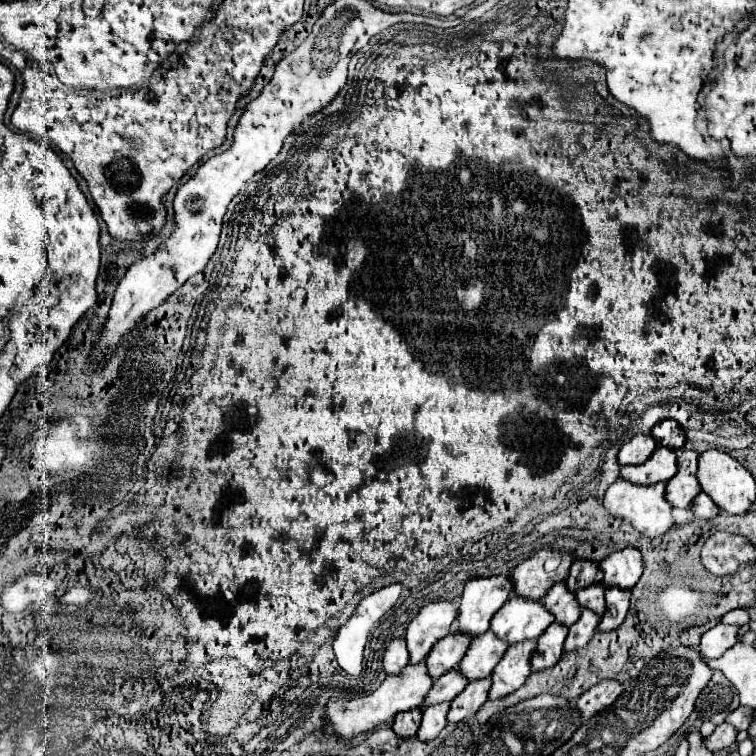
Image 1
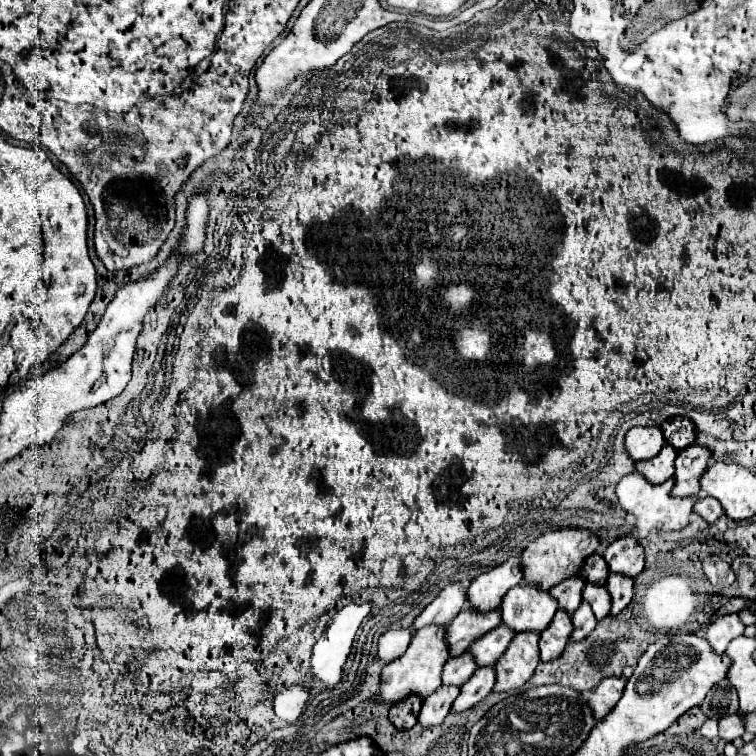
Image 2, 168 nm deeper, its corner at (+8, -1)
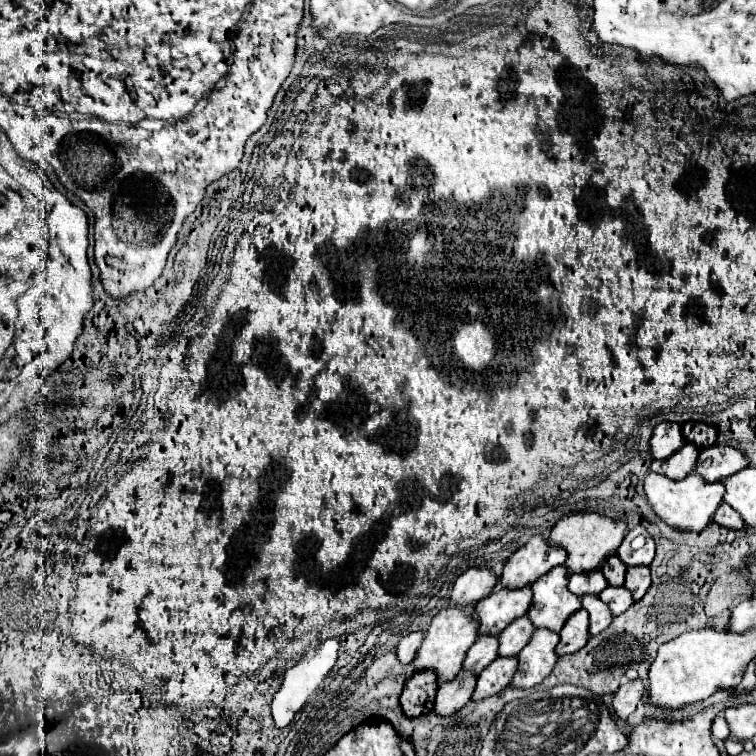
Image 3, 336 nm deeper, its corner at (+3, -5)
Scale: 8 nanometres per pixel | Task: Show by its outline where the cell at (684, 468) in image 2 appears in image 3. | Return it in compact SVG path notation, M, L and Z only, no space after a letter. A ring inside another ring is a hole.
M718 442L710 448L700 450L694 470L702 476L704 482L712 484L724 476L734 474L736 470L742 470L744 466L748 466L748 458L742 452Z

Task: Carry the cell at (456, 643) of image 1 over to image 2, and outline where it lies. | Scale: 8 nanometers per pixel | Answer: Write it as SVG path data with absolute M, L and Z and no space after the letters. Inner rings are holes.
M463 608L447 628L451 656L463 654L477 638L501 624L501 610L479 612L475 608Z

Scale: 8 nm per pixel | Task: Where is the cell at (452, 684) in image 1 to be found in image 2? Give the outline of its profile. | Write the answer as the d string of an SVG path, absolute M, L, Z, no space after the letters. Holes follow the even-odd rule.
M469 650L465 654L453 656L447 660L443 668L443 684L463 686L473 676L475 670L477 670L477 664L475 664L473 654L469 654Z

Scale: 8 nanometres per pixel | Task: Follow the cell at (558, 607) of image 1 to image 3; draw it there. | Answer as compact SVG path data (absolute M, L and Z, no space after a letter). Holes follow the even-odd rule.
M592 570L590 574L572 574L570 576L570 584L568 584L568 590L572 594L576 594L578 598L586 596L586 594L594 594L598 596L604 588L608 586L606 578L602 576L600 570Z

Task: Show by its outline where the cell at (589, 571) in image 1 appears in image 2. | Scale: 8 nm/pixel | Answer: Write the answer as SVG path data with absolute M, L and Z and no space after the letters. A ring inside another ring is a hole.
M593 554L587 558L587 562L583 564L583 574L591 584L597 584L597 586L605 584L605 578L609 576L609 568L605 566L605 560L601 558L601 554Z

